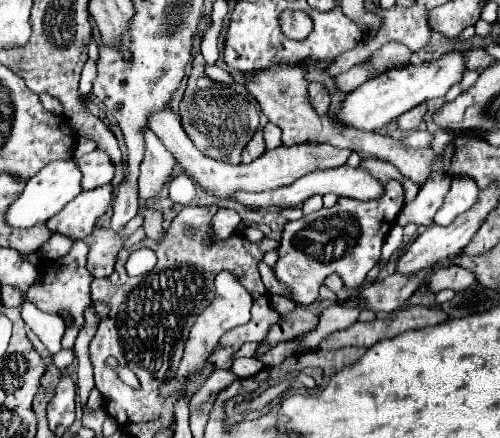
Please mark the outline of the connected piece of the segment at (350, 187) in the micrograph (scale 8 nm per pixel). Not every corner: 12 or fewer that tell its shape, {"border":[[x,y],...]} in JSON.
{"border":[[364,169],[314,171],[262,193],[232,193],[248,209],[294,207],[312,195],[376,199],[382,185]]}

